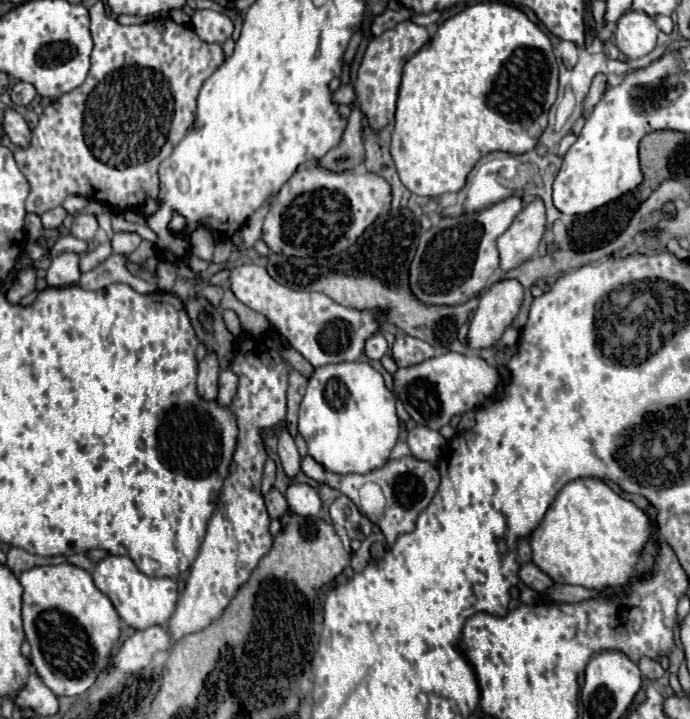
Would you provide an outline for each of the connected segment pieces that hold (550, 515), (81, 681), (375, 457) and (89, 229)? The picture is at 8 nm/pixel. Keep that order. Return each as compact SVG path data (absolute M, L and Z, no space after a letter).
M578 478L566 484L556 500L550 504L540 526L530 534L532 546L532 562L546 572L558 584L578 584L584 588L604 590L610 586L624 586L642 556L644 546L654 536L654 524L644 510L640 510L634 502L616 494L606 482L596 478Z
M68 562L56 566L38 566L20 574L20 584L24 586L24 632L32 648L30 660L36 666L38 676L44 684L58 696L80 696L98 678L98 674L108 666L108 658L120 640L120 616L108 596L104 596L96 586L92 576Z
M340 362L314 370L308 380L306 394L300 404L298 432L308 444L312 456L324 470L334 474L366 474L382 468L390 460L390 452L400 436L400 418L394 406L394 394L386 388L384 378L368 362Z
M76 214L74 216L74 224L72 224L72 236L80 238L80 240L92 240L94 234L98 230L98 222L96 216L92 214Z

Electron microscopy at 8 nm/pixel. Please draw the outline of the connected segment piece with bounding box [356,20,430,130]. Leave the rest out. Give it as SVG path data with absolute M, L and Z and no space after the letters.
M406 20L370 40L358 70L358 78L356 78L356 102L360 110L368 116L368 122L374 130L382 130L388 122L394 120L402 68L406 60L414 56L428 42L428 38L430 36L424 26L418 26L412 20Z

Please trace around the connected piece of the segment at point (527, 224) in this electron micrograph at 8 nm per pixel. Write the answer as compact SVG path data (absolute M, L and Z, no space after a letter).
M532 200L514 218L512 226L498 238L500 270L508 272L522 262L530 260L540 244L546 228L546 214L542 200Z

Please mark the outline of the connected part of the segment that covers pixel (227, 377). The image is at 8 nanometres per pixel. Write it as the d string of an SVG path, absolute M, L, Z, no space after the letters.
M224 370L220 372L220 390L218 390L218 404L220 406L228 406L236 394L236 386L238 386L238 380L236 380L236 374L232 370Z

